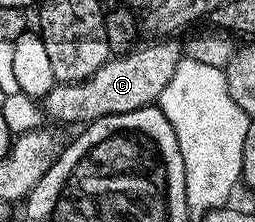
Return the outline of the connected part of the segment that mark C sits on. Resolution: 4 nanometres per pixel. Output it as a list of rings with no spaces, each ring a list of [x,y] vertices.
[[[158,39],[155,41],[158,41],[155,45],[146,45],[143,49],[134,47],[129,53],[111,56],[110,60],[104,63],[104,67],[100,67],[100,71],[96,71],[88,79],[56,83],[52,87],[52,91],[48,91],[48,95],[41,98],[40,108],[43,114],[49,120],[51,117],[52,120],[63,121],[66,125],[82,127],[101,117],[120,115],[128,111],[143,109],[146,105],[154,105],[159,95],[164,91],[164,87],[168,85],[168,79],[172,79],[176,67],[184,60],[183,46],[177,45],[174,39]]]

